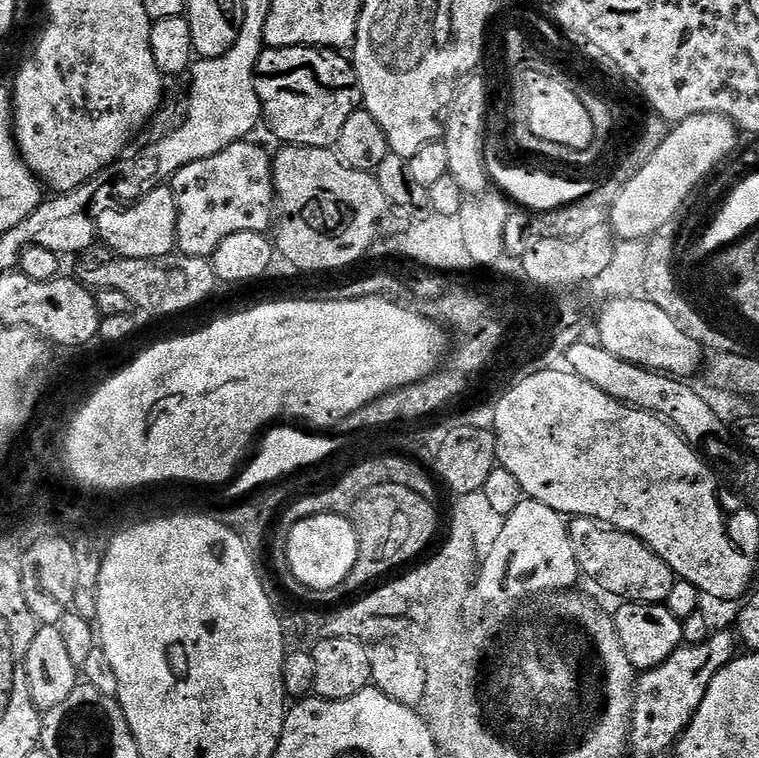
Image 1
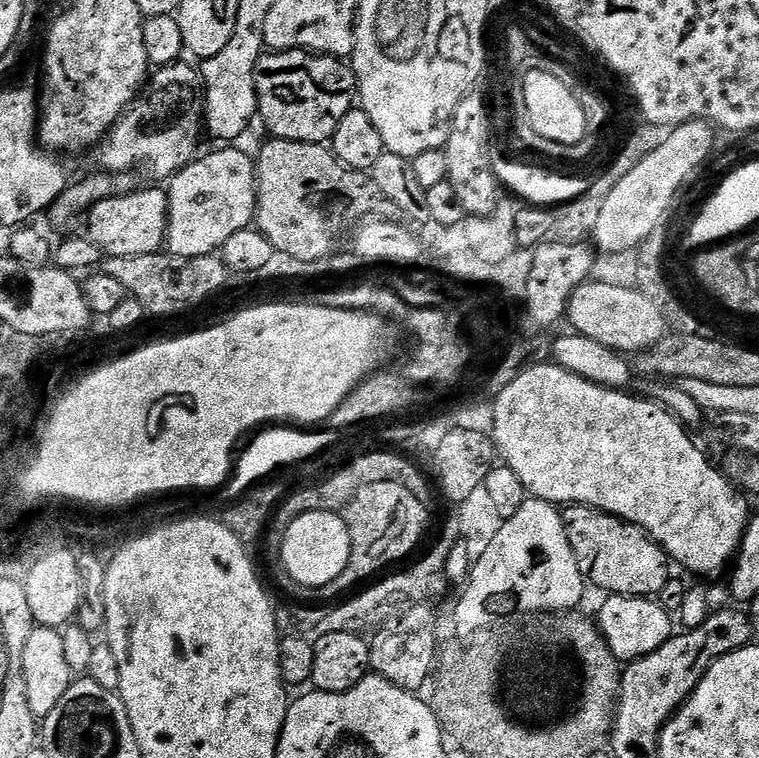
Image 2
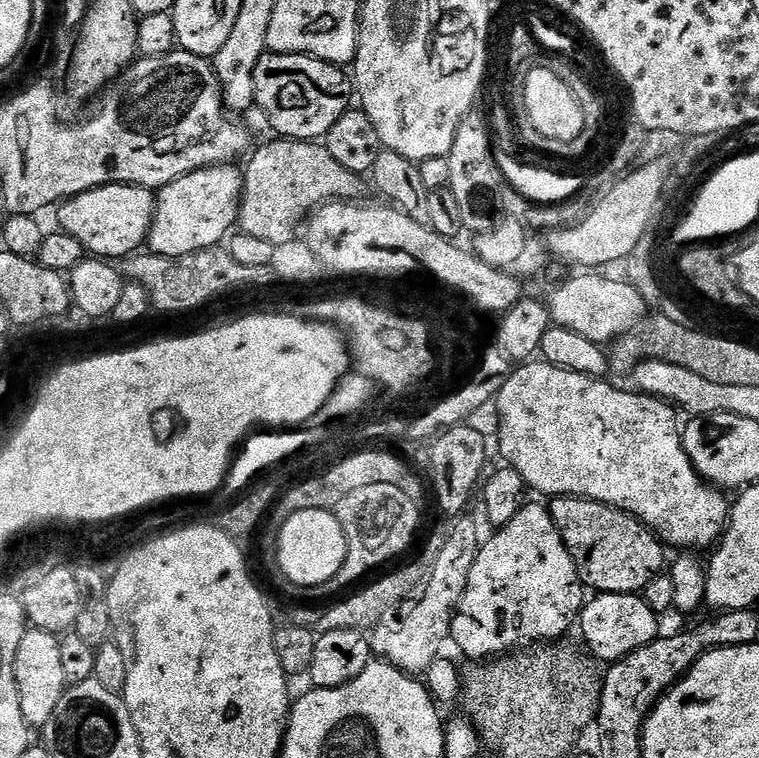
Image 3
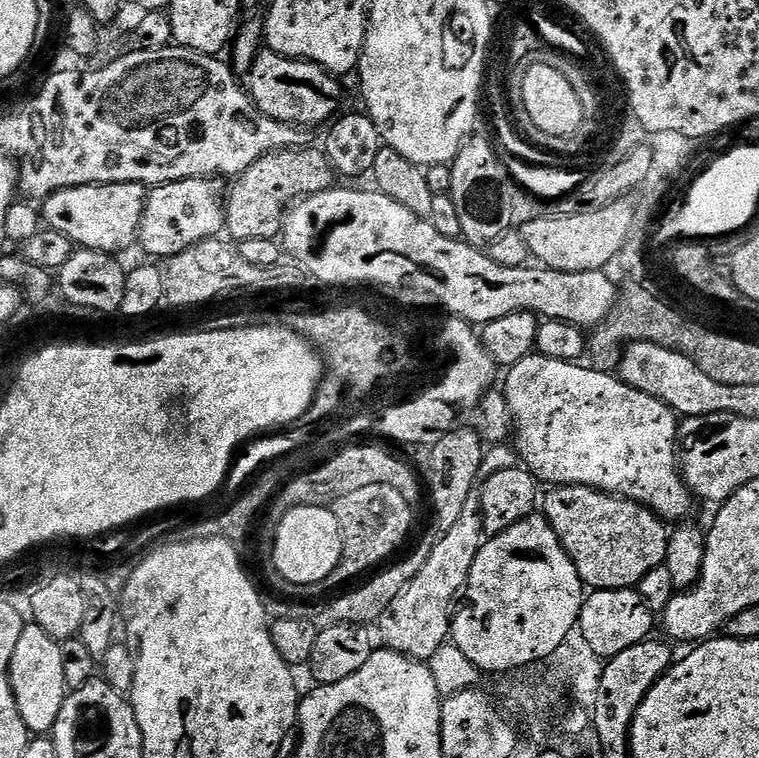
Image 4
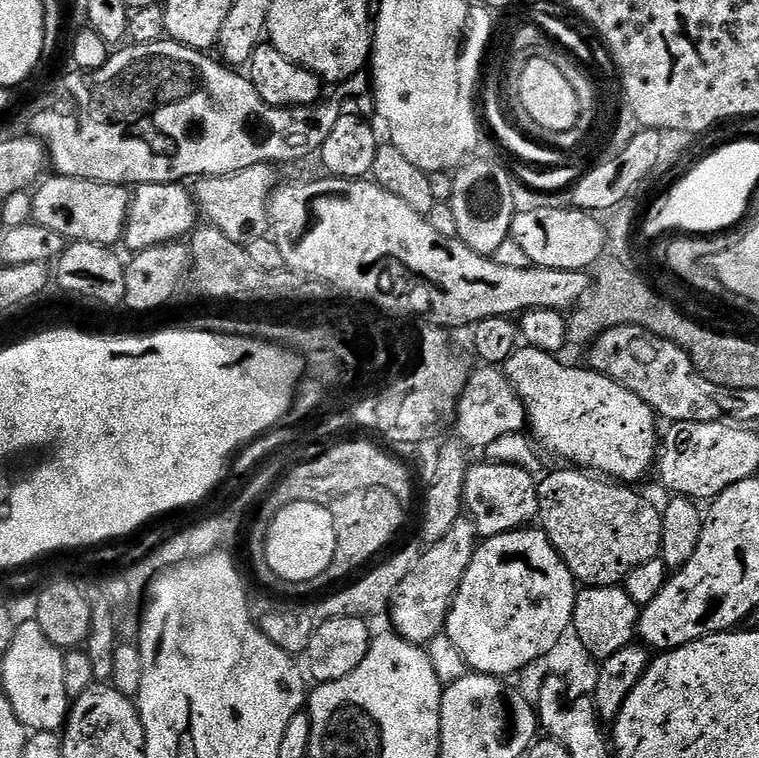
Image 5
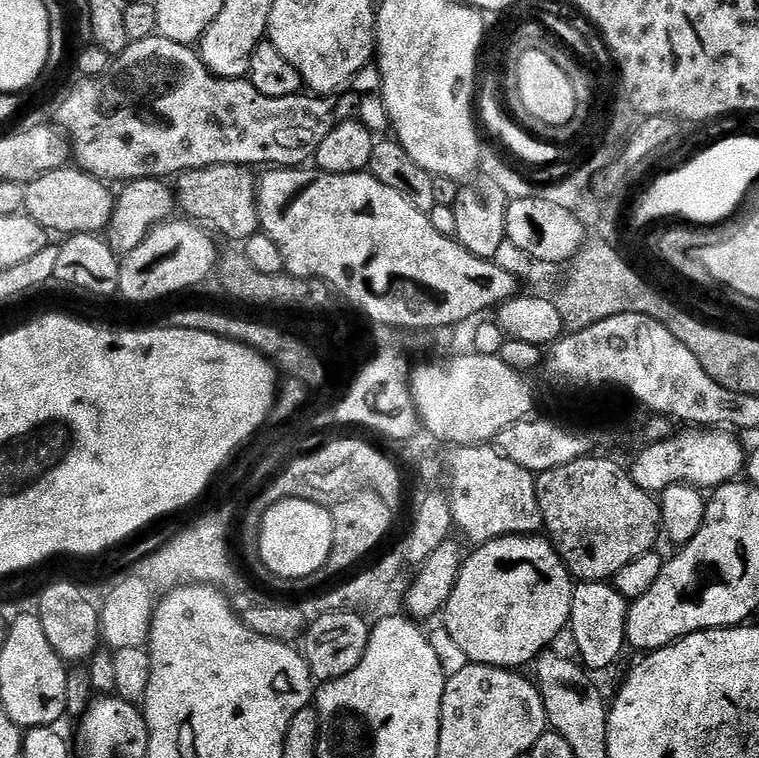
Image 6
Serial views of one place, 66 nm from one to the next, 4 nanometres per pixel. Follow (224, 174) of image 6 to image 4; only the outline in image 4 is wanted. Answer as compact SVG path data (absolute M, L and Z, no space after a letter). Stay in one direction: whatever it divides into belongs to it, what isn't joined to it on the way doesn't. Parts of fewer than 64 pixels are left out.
M308 147L284 148L280 152L266 154L231 181L232 189L229 192L227 189L222 207L224 228L233 241L250 238L276 240L280 236L282 209L285 206L301 200L303 196L312 196L315 192L333 187L334 173L327 156L323 151L316 149L315 152Z

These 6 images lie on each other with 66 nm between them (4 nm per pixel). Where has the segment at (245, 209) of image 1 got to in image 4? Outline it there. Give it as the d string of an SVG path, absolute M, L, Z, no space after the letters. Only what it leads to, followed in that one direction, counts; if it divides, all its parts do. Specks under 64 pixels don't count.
M215 179L179 180L169 184L155 185L147 193L144 201L144 213L140 219L138 244L144 247L145 257L177 256L191 244L211 240L221 235L224 228L224 210L222 207L222 188Z

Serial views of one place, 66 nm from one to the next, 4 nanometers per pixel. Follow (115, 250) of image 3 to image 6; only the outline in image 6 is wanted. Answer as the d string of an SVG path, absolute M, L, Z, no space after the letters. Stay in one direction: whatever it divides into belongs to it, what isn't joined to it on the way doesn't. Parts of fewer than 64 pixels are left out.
M65 166L50 169L27 183L24 189L24 212L38 226L49 233L61 232L61 237L78 234L100 234L107 229L110 218L114 214L116 196L105 181L90 175L79 166Z

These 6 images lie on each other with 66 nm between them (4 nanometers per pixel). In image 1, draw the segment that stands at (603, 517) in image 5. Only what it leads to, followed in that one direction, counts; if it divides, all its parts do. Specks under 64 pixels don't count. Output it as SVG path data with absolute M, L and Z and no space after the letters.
M585 516L575 517L568 524L568 533L581 573L589 576L602 591L621 596L619 599L629 604L663 604L670 598L670 590L674 590L678 577L637 536L620 532Z

